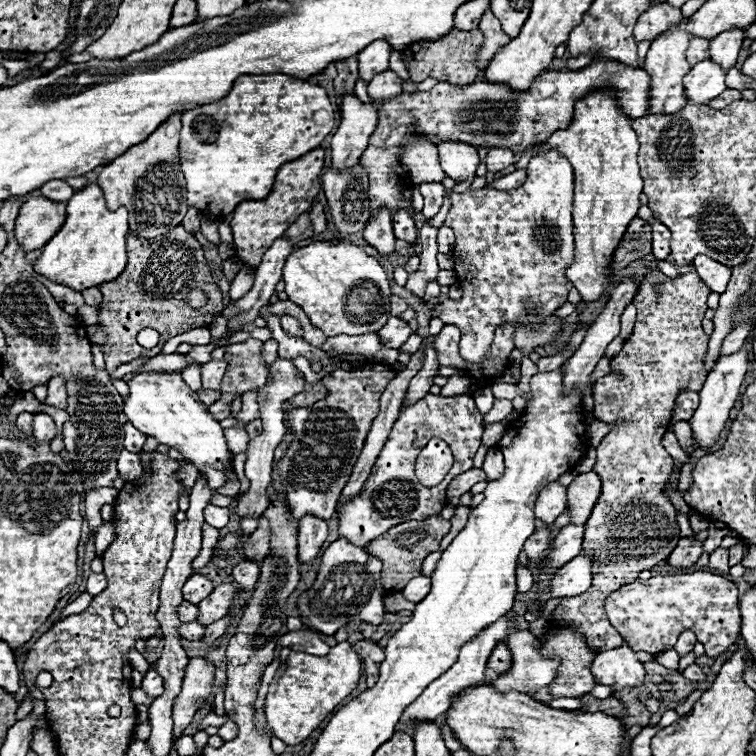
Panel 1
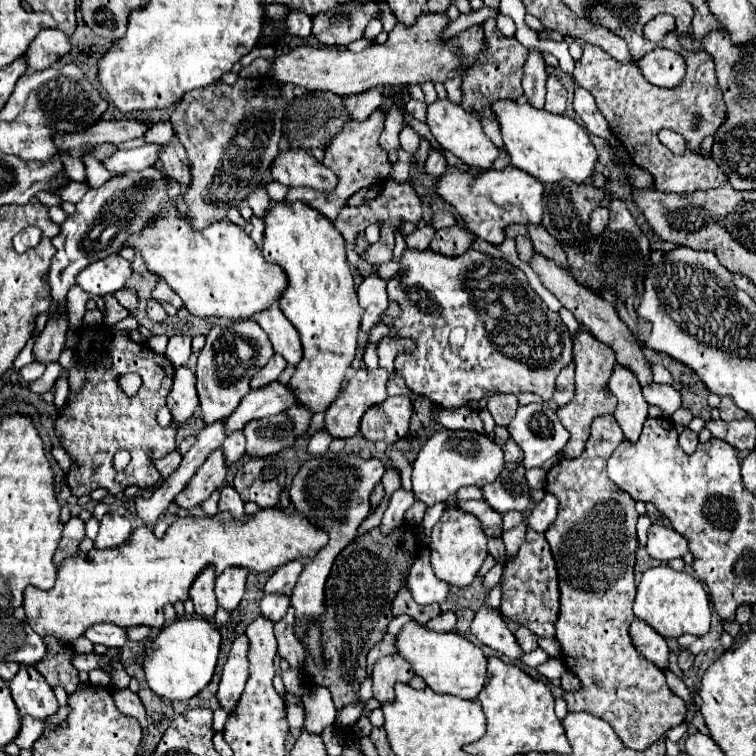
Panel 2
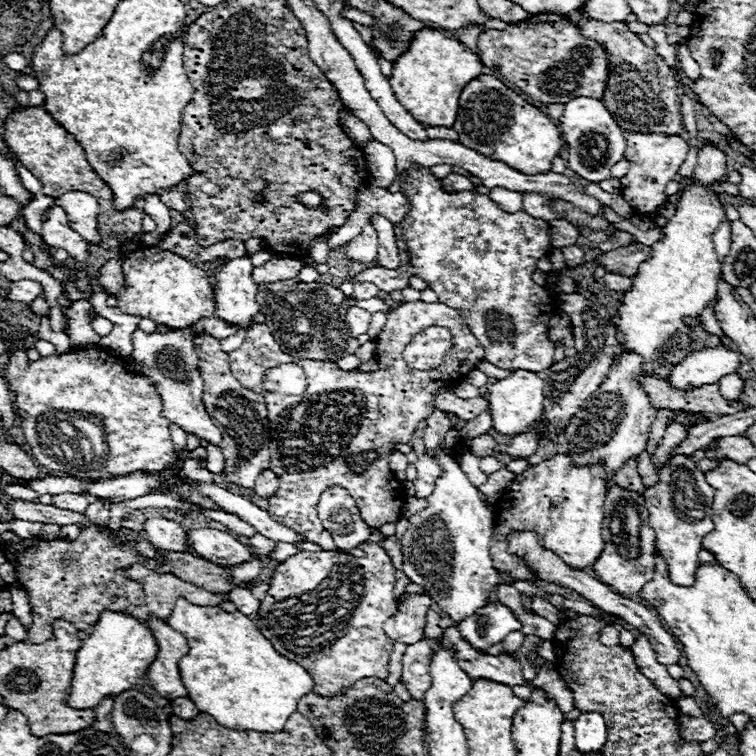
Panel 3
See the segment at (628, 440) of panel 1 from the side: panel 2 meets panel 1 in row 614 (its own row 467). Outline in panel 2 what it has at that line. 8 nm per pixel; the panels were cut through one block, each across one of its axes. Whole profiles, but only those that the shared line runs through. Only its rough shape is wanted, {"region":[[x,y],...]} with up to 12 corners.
{"region":[[592,422],[560,460],[546,532],[568,712],[646,750],[686,718],[630,640],[638,512]]}

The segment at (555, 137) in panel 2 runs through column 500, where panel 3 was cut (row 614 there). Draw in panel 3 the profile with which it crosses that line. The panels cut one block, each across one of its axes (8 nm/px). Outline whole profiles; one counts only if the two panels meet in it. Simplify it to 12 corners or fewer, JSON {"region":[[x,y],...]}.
{"region":[[104,610],[76,656],[68,706],[142,684],[148,624]]}

